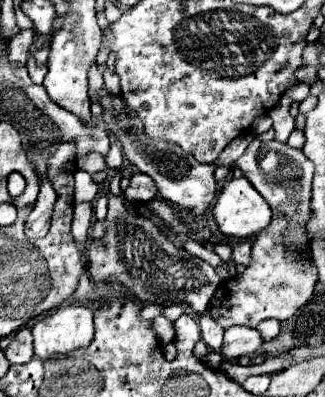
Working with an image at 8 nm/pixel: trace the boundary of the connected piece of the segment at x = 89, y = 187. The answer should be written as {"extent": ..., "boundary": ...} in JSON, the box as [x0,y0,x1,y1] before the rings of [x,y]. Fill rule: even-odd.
{"extent":[74,171,98,203],"boundary":[[[76,171],[76,193],[74,193],[74,201],[82,203],[82,201],[94,201],[98,195],[98,187],[92,181],[92,175],[86,171]]]}

